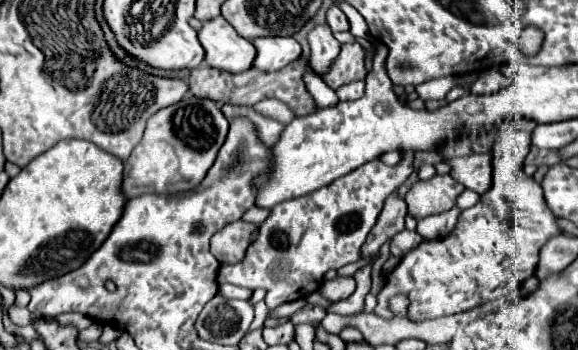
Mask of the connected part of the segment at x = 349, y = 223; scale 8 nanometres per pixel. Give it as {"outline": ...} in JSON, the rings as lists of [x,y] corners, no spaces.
{"outline":[[[406,153],[402,157],[398,167],[388,167],[382,161],[366,163],[366,167],[358,167],[358,171],[330,183],[330,187],[276,205],[262,223],[256,243],[248,247],[246,257],[236,265],[220,267],[218,283],[266,289],[266,305],[270,311],[318,291],[326,271],[362,259],[360,247],[376,225],[384,199],[412,173],[414,155]]]}

